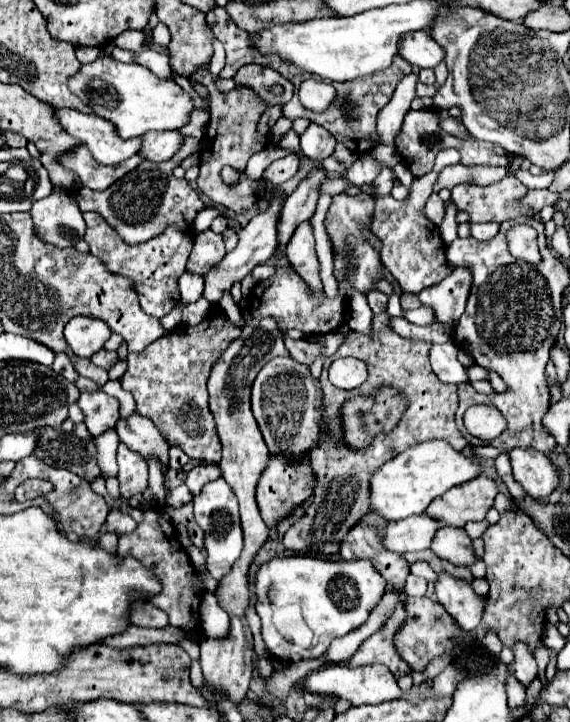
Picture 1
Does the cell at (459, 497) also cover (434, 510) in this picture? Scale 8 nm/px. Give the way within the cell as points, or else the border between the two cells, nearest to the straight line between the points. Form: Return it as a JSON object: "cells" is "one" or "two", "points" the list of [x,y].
{"cells":"one","points":[[452,512]]}

